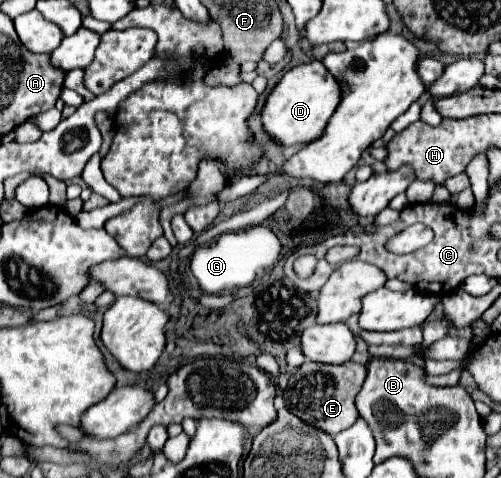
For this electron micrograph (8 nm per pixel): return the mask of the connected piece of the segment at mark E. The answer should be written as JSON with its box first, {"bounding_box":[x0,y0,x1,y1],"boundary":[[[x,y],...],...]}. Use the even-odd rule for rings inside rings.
{"bounding_box":[284,362,366,436],"boundary":[[[306,362],[296,374],[290,376],[288,386],[284,388],[286,408],[296,414],[300,420],[310,422],[314,428],[326,432],[328,436],[336,436],[344,428],[350,428],[358,420],[358,412],[354,406],[354,396],[360,390],[366,378],[366,366],[346,362],[338,366]],[[346,370],[346,380],[344,380]]]}

